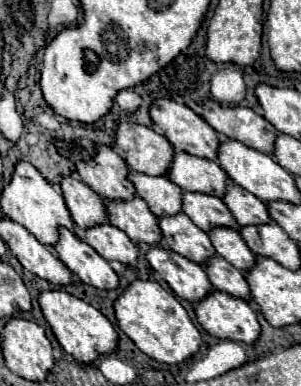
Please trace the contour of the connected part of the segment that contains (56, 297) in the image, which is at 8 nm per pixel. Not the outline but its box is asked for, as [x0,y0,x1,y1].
[39,290,119,364]

